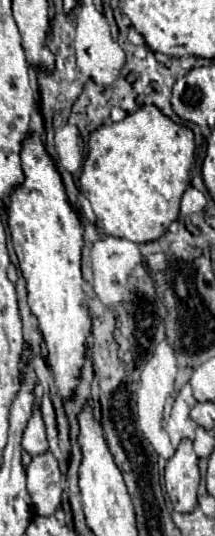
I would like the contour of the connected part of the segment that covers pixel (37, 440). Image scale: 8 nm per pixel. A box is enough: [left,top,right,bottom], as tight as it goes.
[21,381,49,457]

